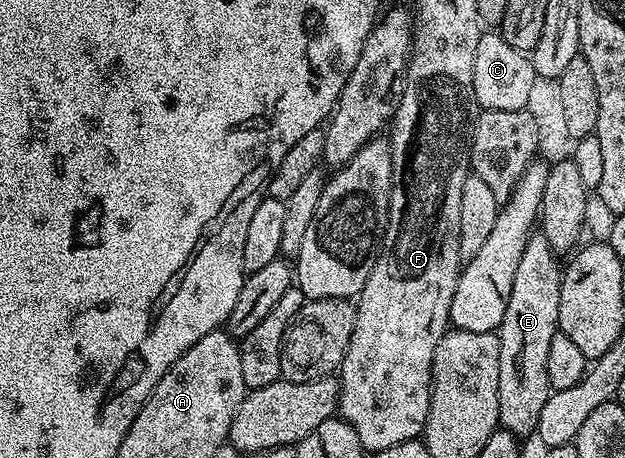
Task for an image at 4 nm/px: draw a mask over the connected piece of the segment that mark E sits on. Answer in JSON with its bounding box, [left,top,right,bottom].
[497,231,563,438]

